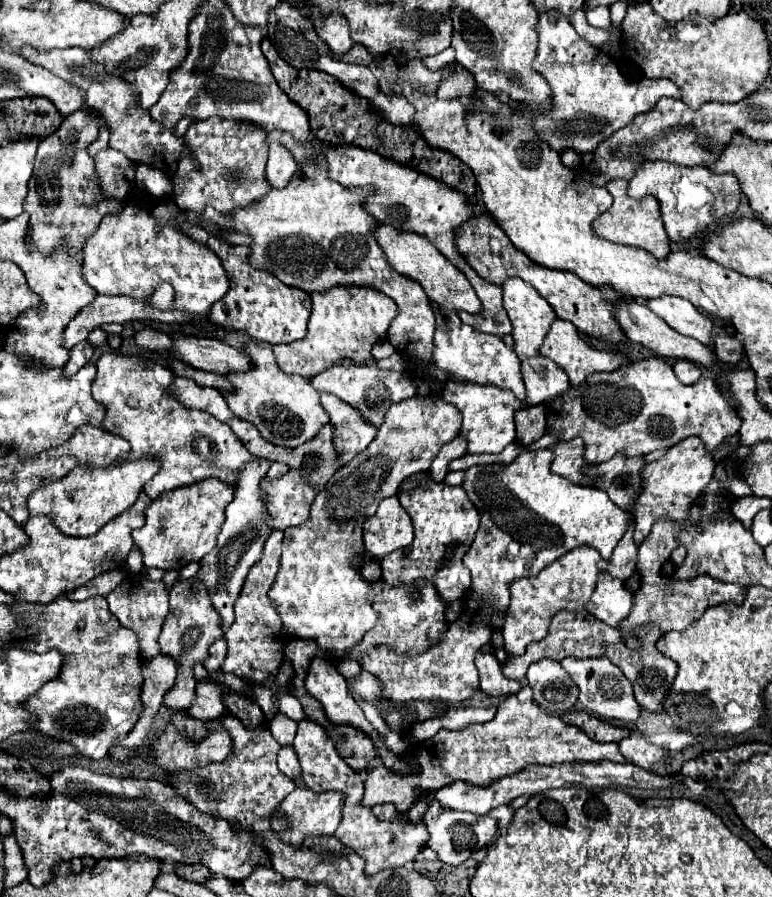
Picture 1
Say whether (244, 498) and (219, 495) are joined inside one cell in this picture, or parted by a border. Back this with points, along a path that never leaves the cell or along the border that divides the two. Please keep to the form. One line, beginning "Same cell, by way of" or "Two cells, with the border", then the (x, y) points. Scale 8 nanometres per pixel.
Two cells, with the border (211, 550), (214, 548), (214, 545), (217, 545), (217, 536), (226, 518), (225, 510), (233, 501), (234, 485)

